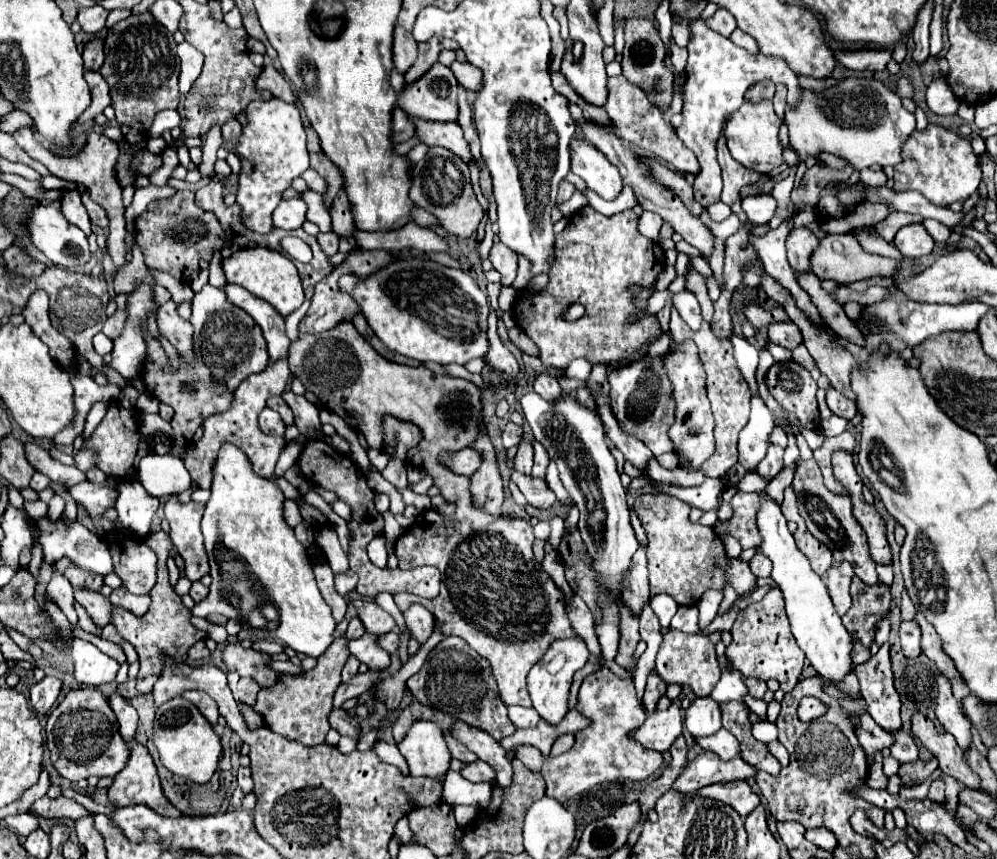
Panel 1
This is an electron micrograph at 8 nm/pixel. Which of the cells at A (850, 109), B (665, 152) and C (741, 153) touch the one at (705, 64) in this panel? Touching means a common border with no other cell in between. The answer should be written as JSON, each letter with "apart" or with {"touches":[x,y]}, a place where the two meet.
{"A":{"touches":[797,101]},"B":{"touches":[689,150]},"C":{"touches":[728,116]}}

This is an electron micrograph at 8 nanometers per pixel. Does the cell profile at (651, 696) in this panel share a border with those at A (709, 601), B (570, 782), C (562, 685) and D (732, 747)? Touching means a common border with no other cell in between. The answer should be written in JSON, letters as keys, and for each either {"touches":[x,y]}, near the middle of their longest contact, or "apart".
{"A":"apart","B":{"touches":[644,708]},"C":"apart","D":"apart"}

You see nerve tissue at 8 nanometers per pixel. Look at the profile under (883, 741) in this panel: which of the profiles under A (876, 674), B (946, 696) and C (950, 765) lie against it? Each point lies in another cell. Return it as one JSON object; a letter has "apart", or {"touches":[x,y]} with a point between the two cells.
{"A":{"touches":[878,724]},"B":"apart","C":"apart"}

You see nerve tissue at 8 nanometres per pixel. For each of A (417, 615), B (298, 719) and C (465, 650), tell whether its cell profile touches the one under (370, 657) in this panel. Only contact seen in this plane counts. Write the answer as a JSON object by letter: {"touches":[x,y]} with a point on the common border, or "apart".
{"A":"apart","B":{"touches":[347,647]},"C":"apart"}

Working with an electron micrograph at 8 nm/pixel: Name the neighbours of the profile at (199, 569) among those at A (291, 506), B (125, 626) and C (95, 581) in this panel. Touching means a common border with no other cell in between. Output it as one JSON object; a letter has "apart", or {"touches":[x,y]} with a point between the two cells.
{"A":"apart","B":{"touches":[170,540]},"C":"apart"}

